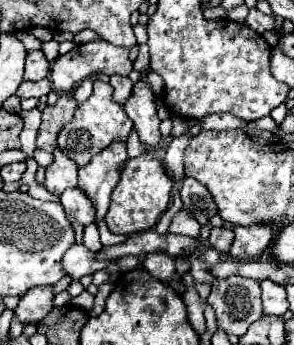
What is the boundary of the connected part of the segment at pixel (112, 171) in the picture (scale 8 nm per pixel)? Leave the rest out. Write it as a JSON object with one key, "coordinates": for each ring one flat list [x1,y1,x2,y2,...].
{"coordinates":[[113,142,103,152,95,154,91,162,79,170,79,188,95,202,97,222,105,218,109,208,109,196,119,182,119,174,125,168,127,144]]}

